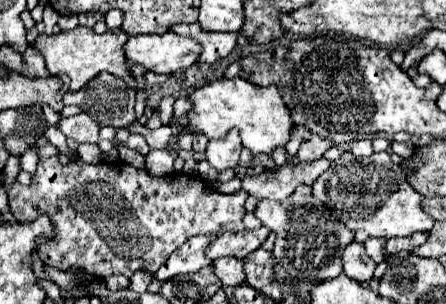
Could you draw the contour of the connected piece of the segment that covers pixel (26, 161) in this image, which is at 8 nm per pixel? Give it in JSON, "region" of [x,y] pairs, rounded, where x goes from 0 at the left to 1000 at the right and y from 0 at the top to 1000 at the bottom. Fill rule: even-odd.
{"region":[[[92,447],[74,487],[65,487],[56,507],[47,507],[47,513],[43,513],[47,559],[56,559],[56,566],[65,566],[65,572],[74,572],[74,566],[78,566],[83,533],[87,533],[87,507],[83,507],[83,500],[87,500],[87,487],[92,487],[92,480],[101,480],[101,474],[105,474],[105,461]]]}

